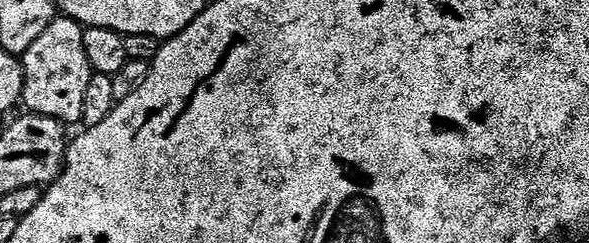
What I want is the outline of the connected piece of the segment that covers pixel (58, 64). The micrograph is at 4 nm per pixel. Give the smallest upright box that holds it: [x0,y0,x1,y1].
[21,16,92,124]

